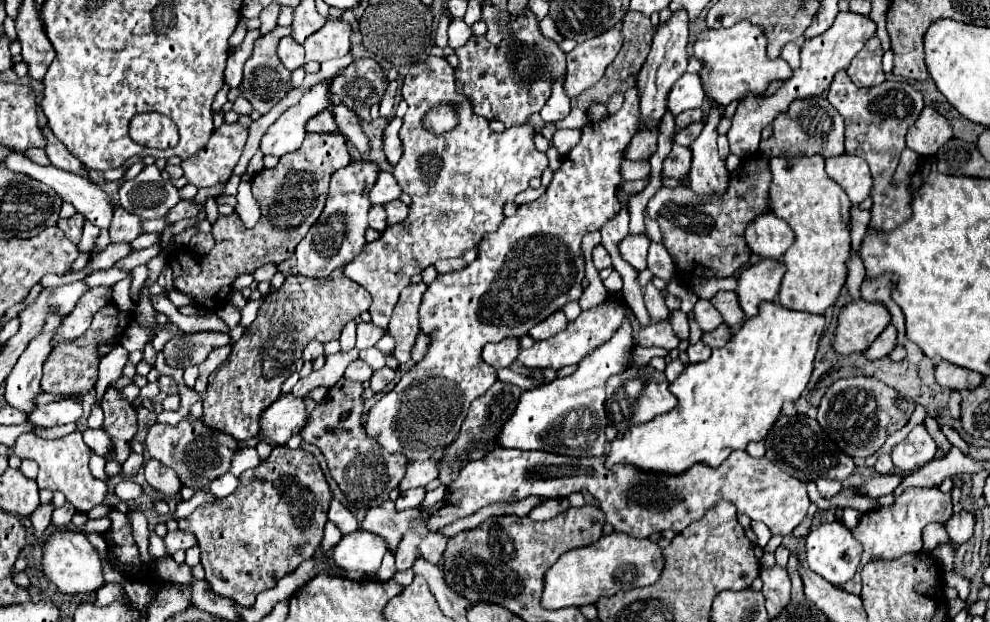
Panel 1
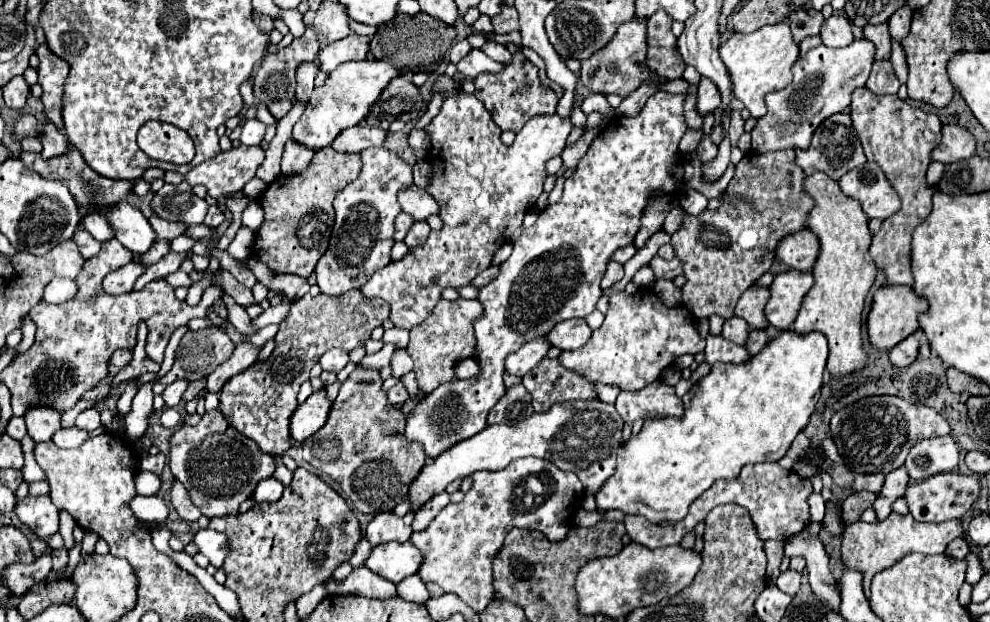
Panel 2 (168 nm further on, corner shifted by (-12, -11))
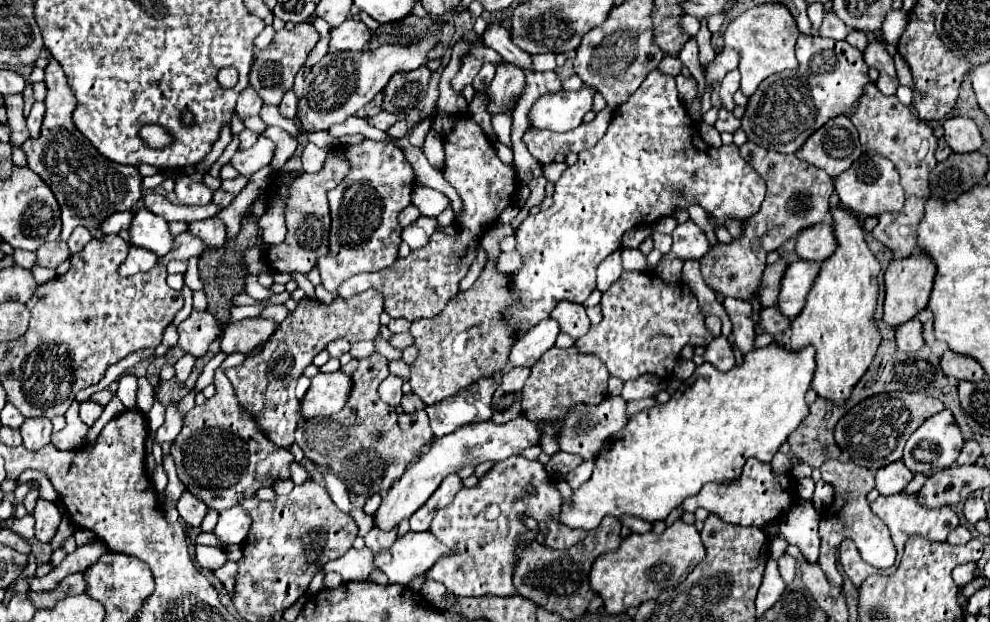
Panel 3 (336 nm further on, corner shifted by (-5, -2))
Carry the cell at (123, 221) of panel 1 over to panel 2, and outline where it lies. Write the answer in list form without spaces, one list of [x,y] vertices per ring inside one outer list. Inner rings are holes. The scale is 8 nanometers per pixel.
[[[151,216],[149,222],[153,224],[153,230],[157,232],[157,240],[173,240],[173,238],[185,234],[185,230],[189,228],[185,224],[175,224],[175,222],[169,222],[169,220],[161,220],[159,216]]]

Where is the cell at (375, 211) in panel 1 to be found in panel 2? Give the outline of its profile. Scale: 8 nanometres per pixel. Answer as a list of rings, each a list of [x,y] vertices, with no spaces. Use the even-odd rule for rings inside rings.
[[[399,214],[397,216],[397,220],[395,220],[395,240],[405,240],[405,236],[407,236],[407,232],[409,232],[409,228],[413,226],[413,216],[409,216],[409,214]]]

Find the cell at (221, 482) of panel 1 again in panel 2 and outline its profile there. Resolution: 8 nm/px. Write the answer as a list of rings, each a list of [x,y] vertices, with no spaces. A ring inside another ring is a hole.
[[[267,478],[259,482],[259,486],[253,492],[253,498],[257,502],[275,502],[281,498],[281,492],[283,492],[283,484],[275,478]]]

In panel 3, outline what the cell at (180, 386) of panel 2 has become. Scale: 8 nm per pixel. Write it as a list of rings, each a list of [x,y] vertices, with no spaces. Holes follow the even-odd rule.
[[[184,355],[182,359],[178,359],[176,363],[174,363],[174,371],[176,371],[176,375],[174,375],[174,379],[178,381],[178,383],[184,383],[186,379],[188,379],[188,375],[190,375],[190,371],[192,371],[192,365],[194,365],[194,357],[192,355]]]

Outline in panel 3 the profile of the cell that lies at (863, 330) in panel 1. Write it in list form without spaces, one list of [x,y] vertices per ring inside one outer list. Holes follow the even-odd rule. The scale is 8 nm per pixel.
[[[914,253],[910,259],[892,259],[886,273],[884,273],[884,285],[886,285],[886,297],[884,297],[884,315],[882,321],[890,327],[898,327],[910,319],[914,319],[916,313],[926,309],[928,297],[932,291],[934,281],[934,263],[930,263],[928,255]]]

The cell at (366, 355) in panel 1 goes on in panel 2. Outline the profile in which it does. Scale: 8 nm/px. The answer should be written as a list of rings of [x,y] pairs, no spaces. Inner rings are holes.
[[[405,348],[395,352],[395,356],[393,356],[393,360],[391,360],[391,368],[393,368],[393,376],[395,376],[395,378],[401,378],[403,374],[407,374],[407,372],[413,370],[413,360],[411,360],[411,356],[407,354]]]

